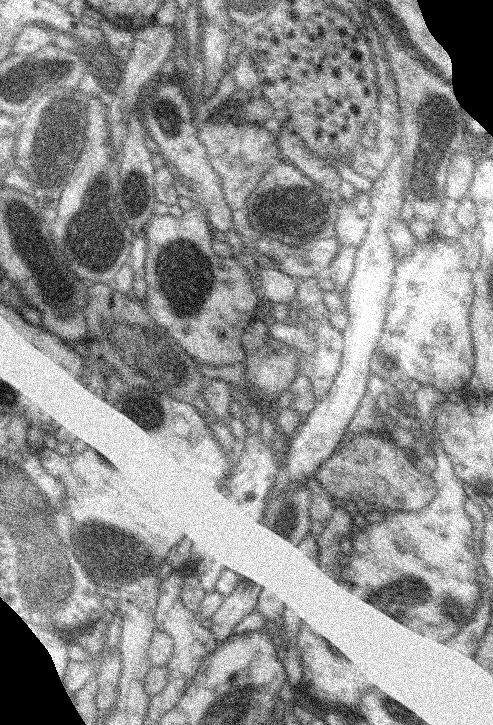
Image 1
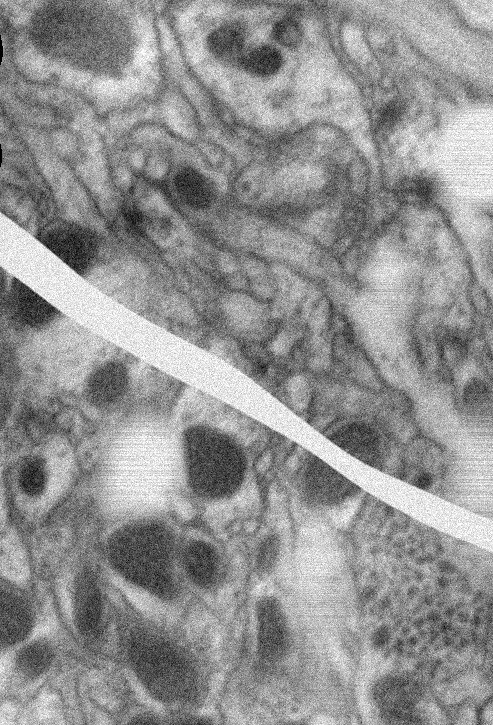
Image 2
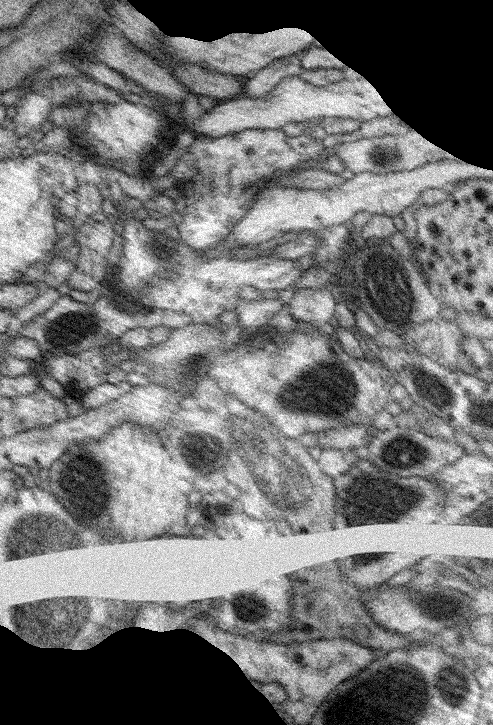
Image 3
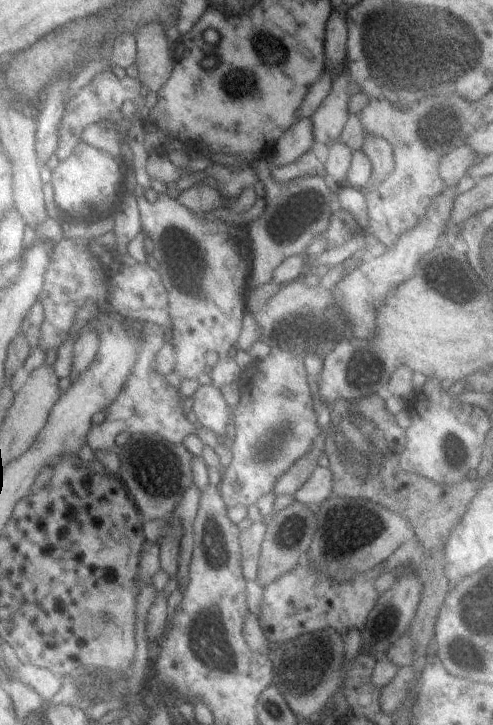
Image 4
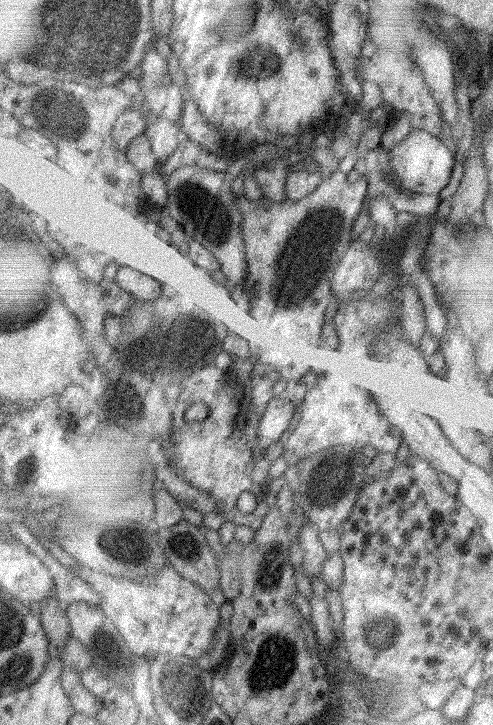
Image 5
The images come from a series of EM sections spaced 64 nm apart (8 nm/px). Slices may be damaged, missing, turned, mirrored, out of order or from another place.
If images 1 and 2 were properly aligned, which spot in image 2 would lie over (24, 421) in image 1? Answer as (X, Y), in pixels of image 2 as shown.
(37, 451)

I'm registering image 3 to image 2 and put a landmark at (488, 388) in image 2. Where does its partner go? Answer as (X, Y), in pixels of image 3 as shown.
(377, 143)

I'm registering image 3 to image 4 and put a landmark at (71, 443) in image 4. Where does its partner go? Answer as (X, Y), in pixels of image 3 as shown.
(391, 203)

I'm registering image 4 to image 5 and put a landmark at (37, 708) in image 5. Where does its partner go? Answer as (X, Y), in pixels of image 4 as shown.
(449, 696)

